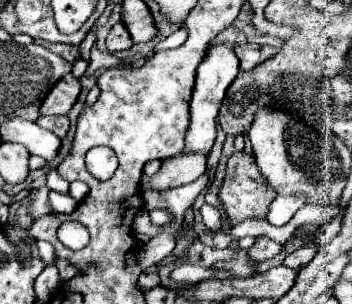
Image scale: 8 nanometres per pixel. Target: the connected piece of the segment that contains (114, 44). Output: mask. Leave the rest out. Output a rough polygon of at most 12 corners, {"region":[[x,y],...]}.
{"region":[[122,23],[108,33],[106,47],[110,53],[132,47],[132,39]]}

